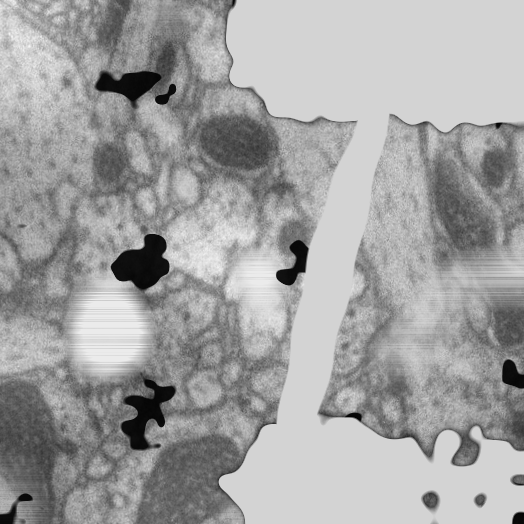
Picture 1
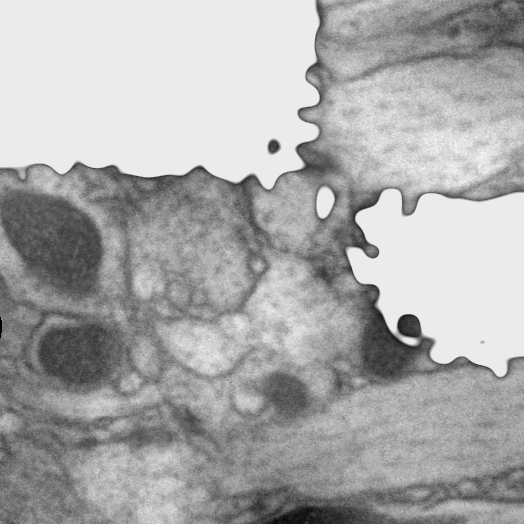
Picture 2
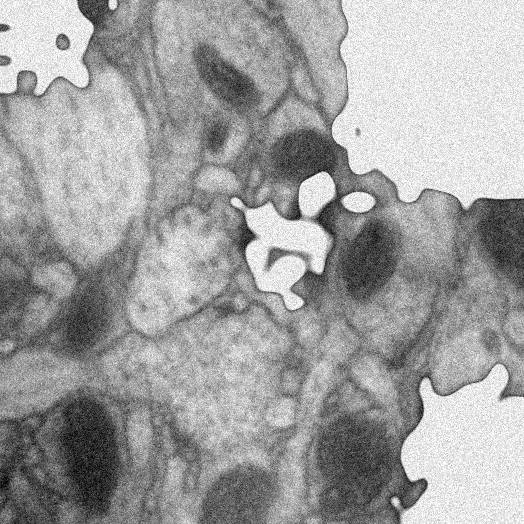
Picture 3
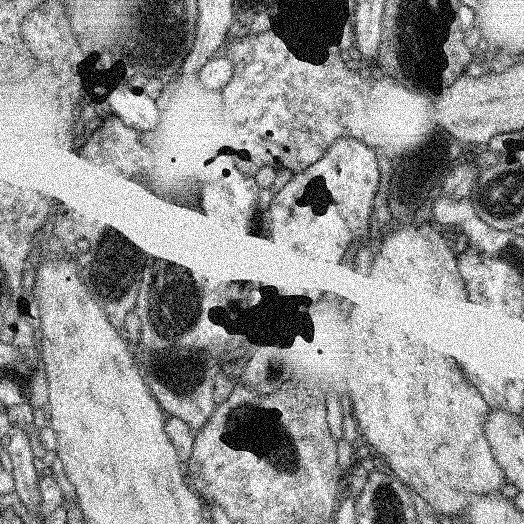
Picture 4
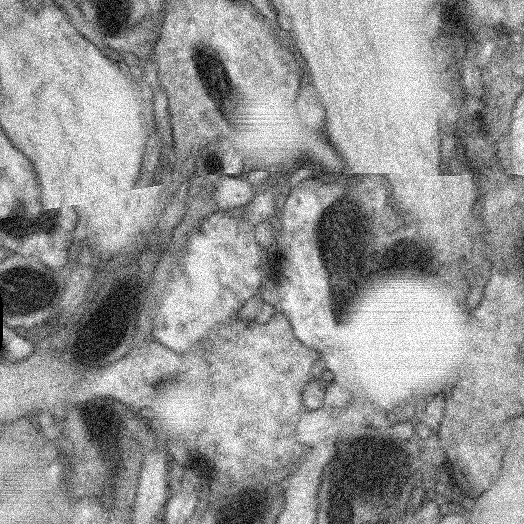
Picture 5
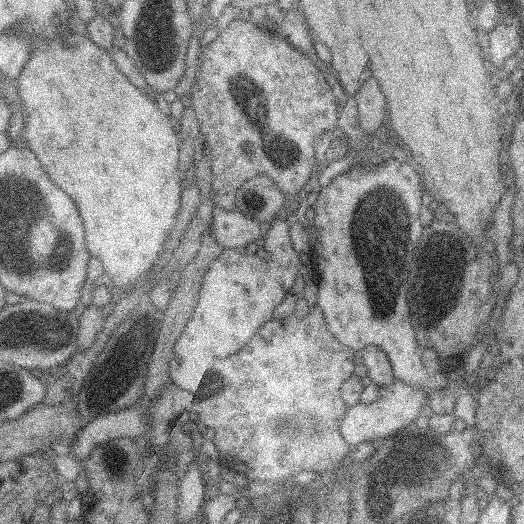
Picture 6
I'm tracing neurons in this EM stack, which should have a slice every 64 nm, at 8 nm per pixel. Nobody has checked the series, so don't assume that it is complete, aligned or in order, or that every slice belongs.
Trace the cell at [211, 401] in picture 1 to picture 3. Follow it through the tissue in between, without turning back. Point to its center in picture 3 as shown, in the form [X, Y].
[281, 416]

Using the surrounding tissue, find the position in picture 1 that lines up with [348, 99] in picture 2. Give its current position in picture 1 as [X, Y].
[3, 205]

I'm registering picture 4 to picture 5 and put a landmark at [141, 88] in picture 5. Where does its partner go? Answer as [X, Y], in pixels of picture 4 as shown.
[352, 429]

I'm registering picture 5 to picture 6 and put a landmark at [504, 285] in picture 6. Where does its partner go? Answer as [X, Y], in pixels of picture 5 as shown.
[471, 294]

